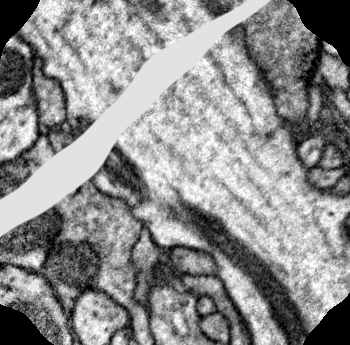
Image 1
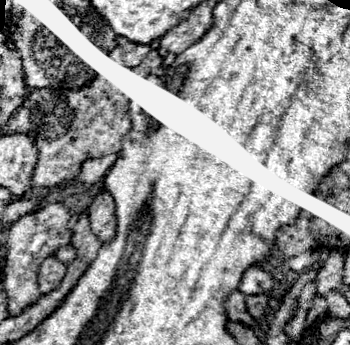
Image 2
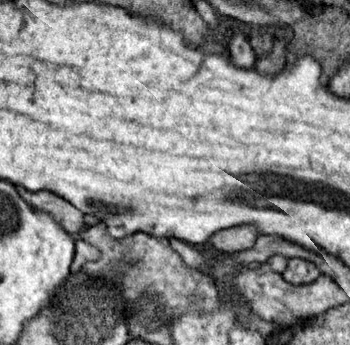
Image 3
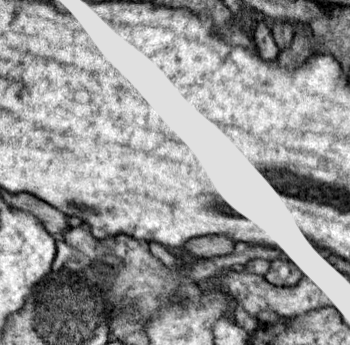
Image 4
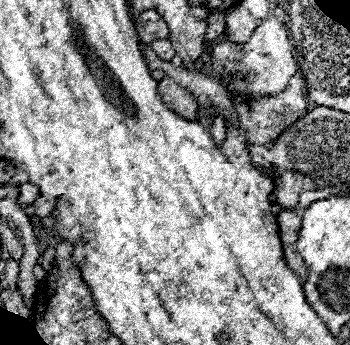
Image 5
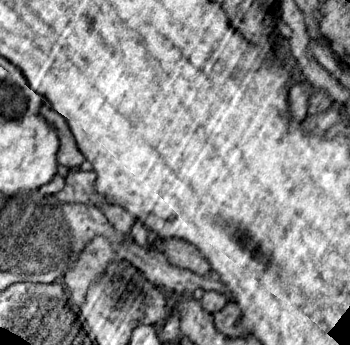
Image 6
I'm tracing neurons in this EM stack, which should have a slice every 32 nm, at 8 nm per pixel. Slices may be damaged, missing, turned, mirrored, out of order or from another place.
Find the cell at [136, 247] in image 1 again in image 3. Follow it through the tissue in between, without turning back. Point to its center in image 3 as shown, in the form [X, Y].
[192, 258]

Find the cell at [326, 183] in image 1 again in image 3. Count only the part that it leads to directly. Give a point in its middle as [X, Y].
[271, 64]

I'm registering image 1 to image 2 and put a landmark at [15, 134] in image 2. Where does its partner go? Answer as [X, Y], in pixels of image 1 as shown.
[75, 301]

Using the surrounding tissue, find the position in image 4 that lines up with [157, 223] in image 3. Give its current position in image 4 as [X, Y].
[139, 225]

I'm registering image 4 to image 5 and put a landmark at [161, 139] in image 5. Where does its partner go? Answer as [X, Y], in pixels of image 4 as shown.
[188, 210]

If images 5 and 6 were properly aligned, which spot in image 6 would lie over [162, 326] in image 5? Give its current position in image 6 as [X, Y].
[152, 9]

